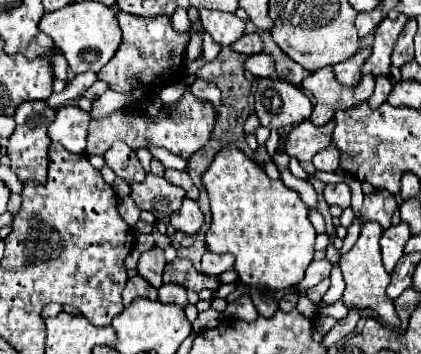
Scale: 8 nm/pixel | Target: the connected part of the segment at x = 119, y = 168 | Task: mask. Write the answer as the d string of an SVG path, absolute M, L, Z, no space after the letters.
M115 142L107 152L105 152L105 164L123 180L127 182L141 182L145 178L145 172L141 168L141 162L137 160L137 154L125 144L125 142Z

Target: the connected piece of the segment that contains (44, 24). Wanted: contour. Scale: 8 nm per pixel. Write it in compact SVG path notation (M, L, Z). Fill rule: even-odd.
M79 2L79 4L67 4L63 10L45 12L39 30L53 38L53 42L63 50L69 68L75 74L93 70L99 72L117 52L121 44L121 28L115 18L115 10L99 4L99 2Z

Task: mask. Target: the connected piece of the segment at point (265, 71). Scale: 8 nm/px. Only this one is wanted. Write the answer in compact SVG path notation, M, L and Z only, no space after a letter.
M259 52L259 54L253 54L253 56L247 58L245 68L247 68L255 78L269 78L269 76L273 74L273 70L275 70L275 62L273 62L273 58L271 58L269 54Z

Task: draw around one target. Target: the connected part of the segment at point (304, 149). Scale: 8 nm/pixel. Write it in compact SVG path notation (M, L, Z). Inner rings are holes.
M309 120L297 124L285 142L285 150L291 158L301 160L311 160L317 152L329 146L331 142L331 132L333 132L333 120L327 122L325 126L313 126Z

